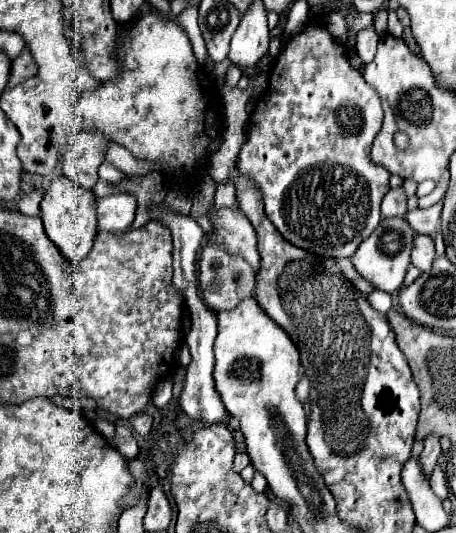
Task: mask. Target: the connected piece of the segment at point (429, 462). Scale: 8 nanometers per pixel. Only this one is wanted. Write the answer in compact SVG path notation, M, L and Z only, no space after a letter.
M424 437L424 451L422 451L422 455L420 455L420 463L422 463L422 467L424 467L424 471L426 471L426 475L430 475L432 473L432 469L436 467L436 461L438 461L438 455L440 455L440 441L438 441L438 437Z

